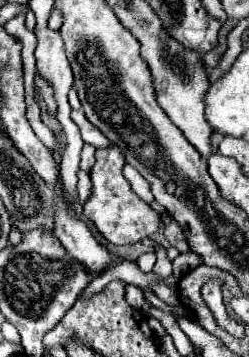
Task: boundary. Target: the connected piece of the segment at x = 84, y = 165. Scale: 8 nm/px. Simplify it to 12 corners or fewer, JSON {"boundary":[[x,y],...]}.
{"boundary":[[84,144],[80,169],[90,171],[95,163],[96,148]]}

